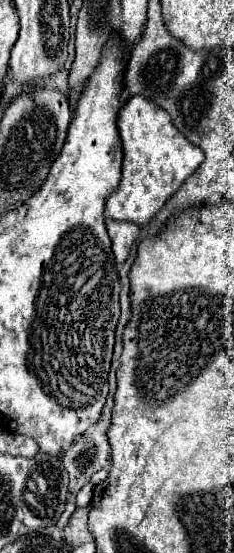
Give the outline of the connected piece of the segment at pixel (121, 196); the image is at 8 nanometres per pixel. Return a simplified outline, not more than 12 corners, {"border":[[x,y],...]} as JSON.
{"border":[[143,96],[119,110],[123,178],[105,216],[141,228],[203,152]]}

